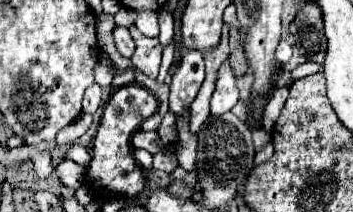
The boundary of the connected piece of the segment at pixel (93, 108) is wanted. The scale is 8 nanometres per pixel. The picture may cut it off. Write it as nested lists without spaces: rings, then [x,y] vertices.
[[[93,84],[83,98],[83,112],[85,114],[95,114],[101,106],[101,88],[97,84]]]

